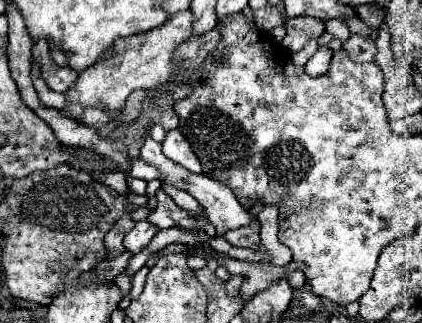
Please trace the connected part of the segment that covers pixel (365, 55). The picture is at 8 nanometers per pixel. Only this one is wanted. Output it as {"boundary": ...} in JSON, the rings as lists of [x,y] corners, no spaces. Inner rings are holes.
{"boundary":[[[351,35],[345,43],[343,43],[343,49],[347,51],[349,59],[355,61],[355,63],[367,63],[367,61],[373,61],[375,59],[375,41],[371,39],[365,39],[361,35]]]}

